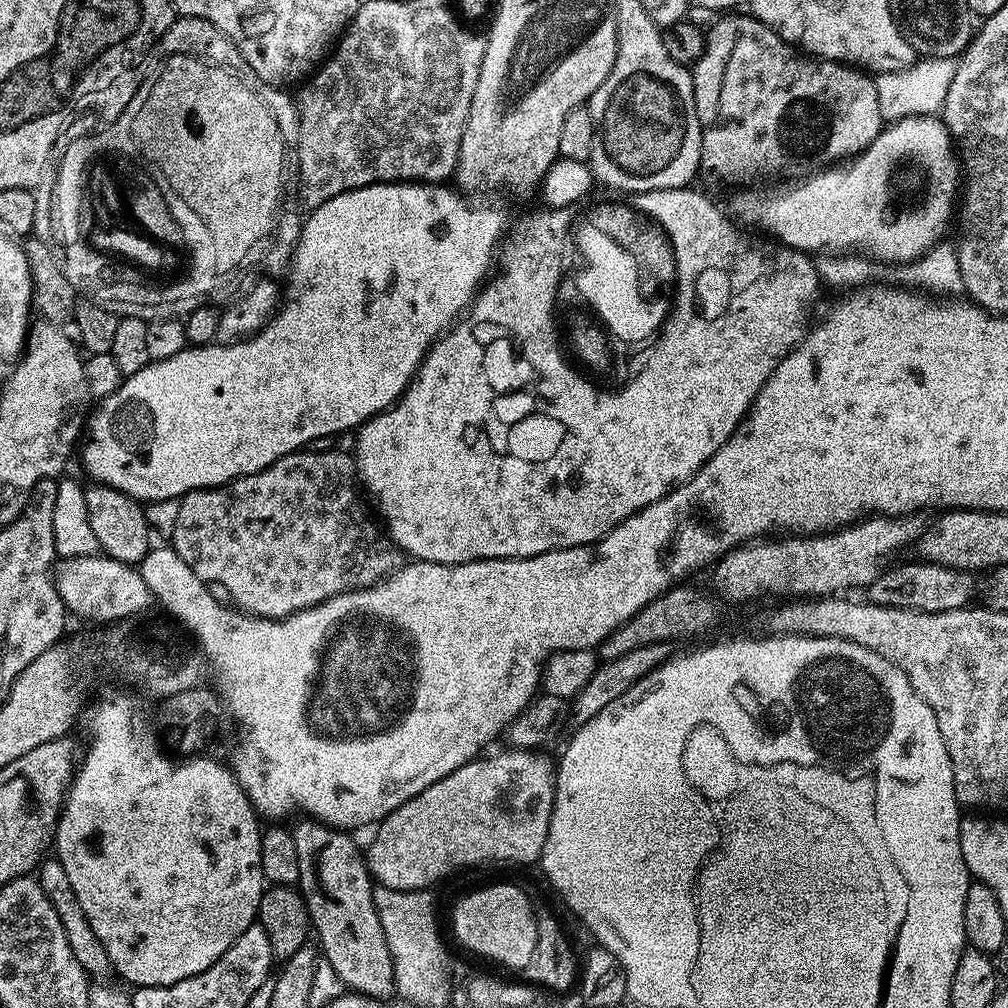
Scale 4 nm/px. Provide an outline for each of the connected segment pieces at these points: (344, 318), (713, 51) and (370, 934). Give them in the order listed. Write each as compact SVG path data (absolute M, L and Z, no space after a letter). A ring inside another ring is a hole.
M393 182L355 188L315 205L309 211L312 213L309 216L307 214L303 221L300 238L291 258L292 297L285 304L283 301L279 311L256 335L235 344L213 342L203 346L189 346L174 354L174 358L151 361L133 376L125 376L122 386L118 386L114 394L95 405L87 421L86 439L83 441L84 468L93 476L91 479L141 502L175 500L188 492L219 488L231 484L239 476L261 472L266 466L278 462L278 458L307 449L311 440L324 440L339 432L351 433L379 412L391 408L408 389L408 383L419 370L429 348L461 319L462 313L475 300L476 293L484 287L493 271L498 249L505 239L510 224L507 214L500 208L491 208L488 204L471 204L468 200L471 199L467 195L444 182Z
M736 14L721 15L724 17L712 29L707 29L704 38L704 52L691 69L694 106L698 110L698 122L702 134L700 166L705 173L708 171L710 175L717 176L720 180L748 180L751 176L796 176L792 178L804 178L837 162L847 161L870 146L870 142L880 133L880 129L885 127L886 121L878 106L878 90L875 79L869 73L859 68L840 64L837 60L822 60L807 55L803 51L797 50L793 45L786 43L777 32L770 30L770 26L766 26L751 14L732 15Z
M300 818L291 829L294 846L298 846L298 891L308 908L314 936L320 939L323 959L334 968L345 989L359 996L373 996L376 1000L391 997L396 990L394 962L390 958L390 946L386 946L386 934L382 934L382 922L374 906L374 881L368 871L365 853L351 840L347 831L331 828L320 820Z

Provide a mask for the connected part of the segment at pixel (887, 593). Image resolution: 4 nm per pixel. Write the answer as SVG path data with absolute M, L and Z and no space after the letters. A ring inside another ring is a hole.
M915 562L916 564L900 564L890 566L866 589L867 599L871 603L883 608L904 608L907 612L949 612L959 608L967 608L973 603L972 595L977 595L977 577L971 572L963 572L957 568L947 568L927 562Z

